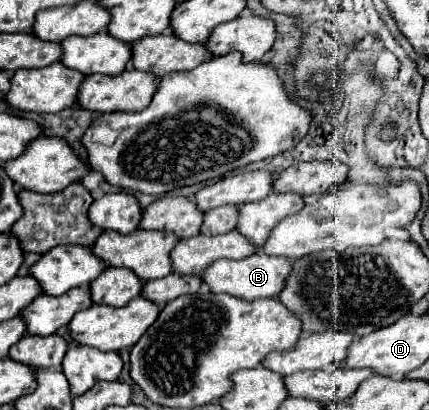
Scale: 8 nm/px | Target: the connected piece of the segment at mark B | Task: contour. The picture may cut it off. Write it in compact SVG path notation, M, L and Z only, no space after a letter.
M255 252L241 260L215 260L205 268L201 280L211 288L213 294L231 294L241 300L257 300L257 298L275 298L281 292L281 284L285 284L285 276L289 276L291 262L281 256L267 256L263 252Z

